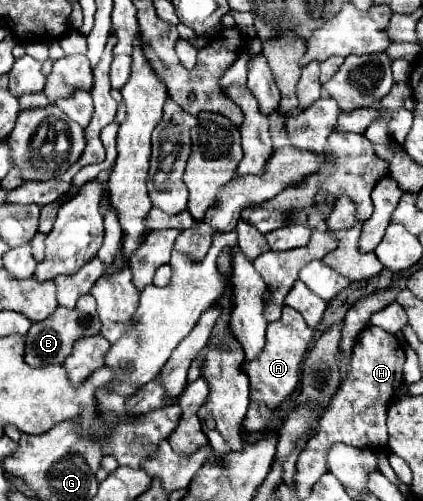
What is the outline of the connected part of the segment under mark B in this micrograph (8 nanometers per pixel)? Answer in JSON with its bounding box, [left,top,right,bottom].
[26,294,100,366]

